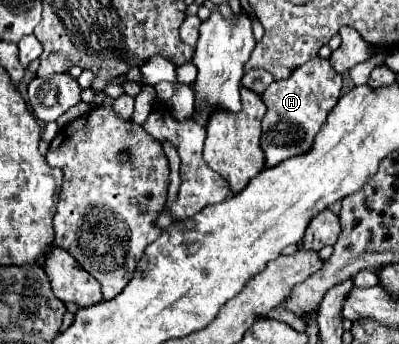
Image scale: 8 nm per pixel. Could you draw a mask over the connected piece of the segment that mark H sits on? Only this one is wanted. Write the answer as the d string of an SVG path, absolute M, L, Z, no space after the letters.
M316 57L294 69L284 81L274 81L262 95L266 103L266 115L262 119L262 149L266 153L266 167L276 167L278 163L310 151L314 137L322 129L328 113L340 99L342 77L332 71L328 59Z

